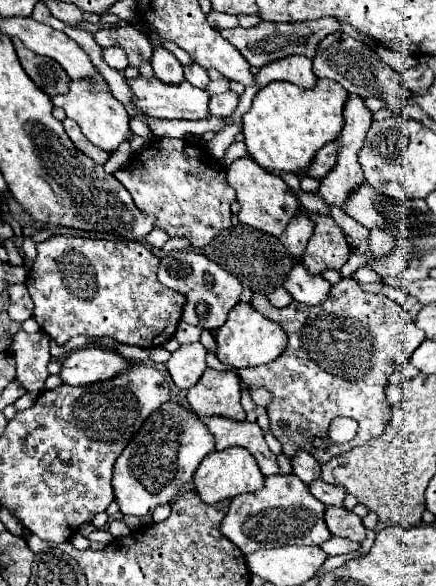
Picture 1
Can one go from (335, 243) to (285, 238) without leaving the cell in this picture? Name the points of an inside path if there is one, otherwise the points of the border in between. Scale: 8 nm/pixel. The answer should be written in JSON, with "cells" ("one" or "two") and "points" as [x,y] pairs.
{"cells":"two","points":[[299,212],[307,216],[314,224],[311,239],[305,248],[303,257],[300,259]]}

